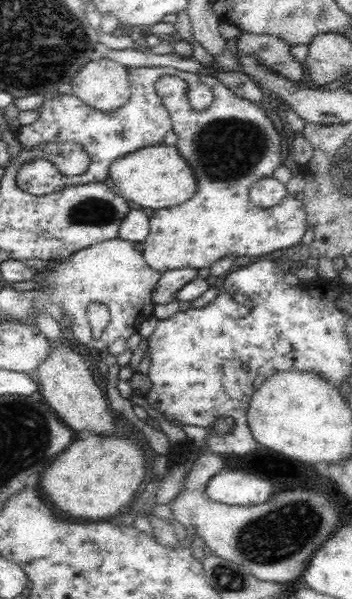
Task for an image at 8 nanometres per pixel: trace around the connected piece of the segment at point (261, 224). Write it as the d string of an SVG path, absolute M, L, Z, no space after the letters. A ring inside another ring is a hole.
M197 72L200 81L208 85L214 100L204 112L196 111L186 100L185 82L176 76L162 76L156 80L156 93L162 97L176 134L175 147L186 161L196 179L196 191L186 202L176 207L153 210L148 217L149 231L143 240L143 257L154 270L166 272L177 268L208 268L226 256L260 256L300 243L308 229L303 201L287 197L276 206L258 207L250 199L251 187L261 179L268 179L280 164L280 137L268 114L260 104L244 100L228 90L214 75Z

